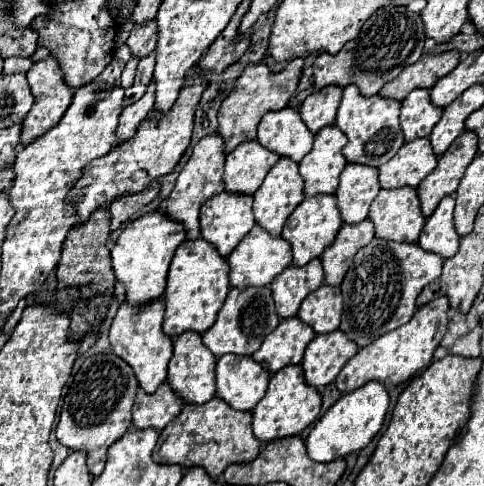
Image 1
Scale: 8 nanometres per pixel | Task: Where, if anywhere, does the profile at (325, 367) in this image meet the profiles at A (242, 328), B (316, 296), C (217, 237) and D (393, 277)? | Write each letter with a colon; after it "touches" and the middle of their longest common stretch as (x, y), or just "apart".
A: apart
B: touches (327, 331)
C: apart
D: touches (349, 337)

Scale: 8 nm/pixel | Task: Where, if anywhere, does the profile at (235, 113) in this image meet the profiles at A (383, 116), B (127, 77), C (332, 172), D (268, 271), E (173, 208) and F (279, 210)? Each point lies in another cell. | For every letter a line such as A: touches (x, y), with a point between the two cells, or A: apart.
A: apart
B: apart
C: apart
D: apart
E: touches (223, 140)
F: apart

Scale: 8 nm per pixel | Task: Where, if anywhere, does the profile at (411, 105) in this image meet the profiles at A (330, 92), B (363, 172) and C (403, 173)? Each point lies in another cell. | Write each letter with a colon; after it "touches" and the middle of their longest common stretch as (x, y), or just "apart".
A: apart
B: apart
C: touches (416, 138)

